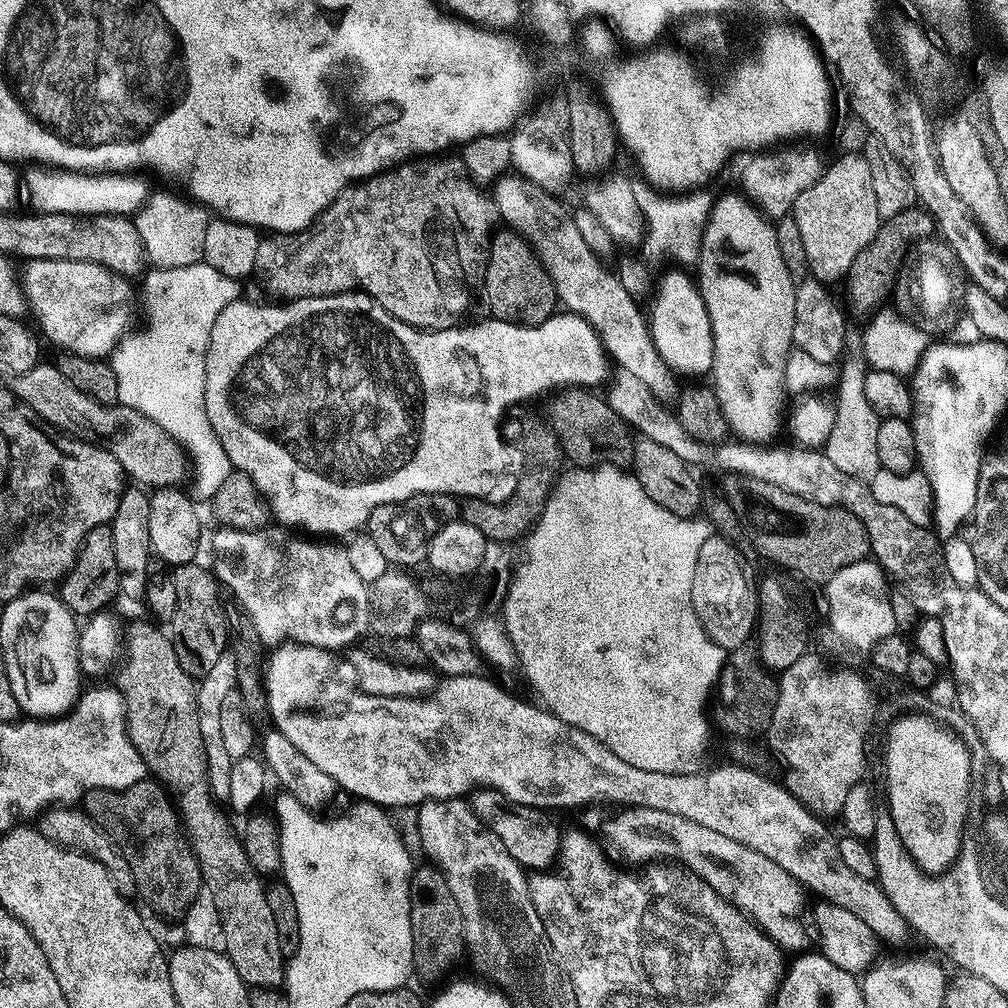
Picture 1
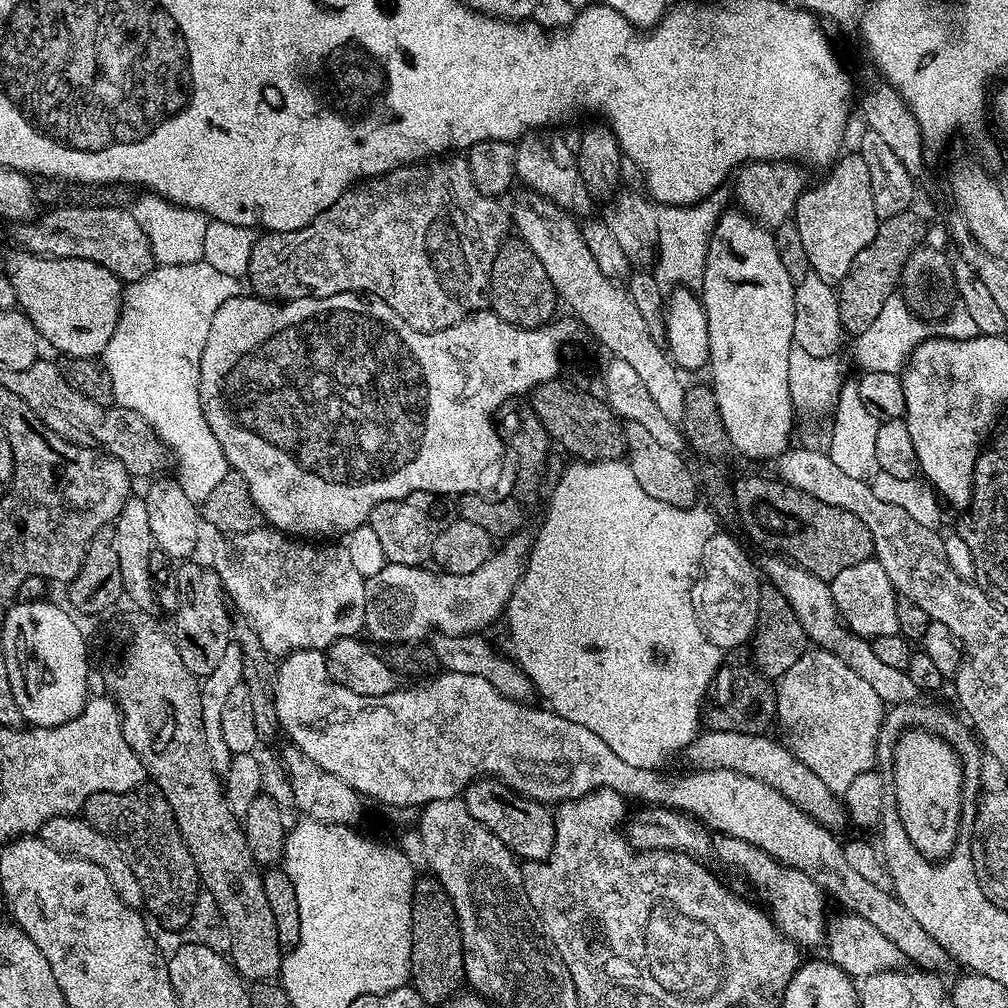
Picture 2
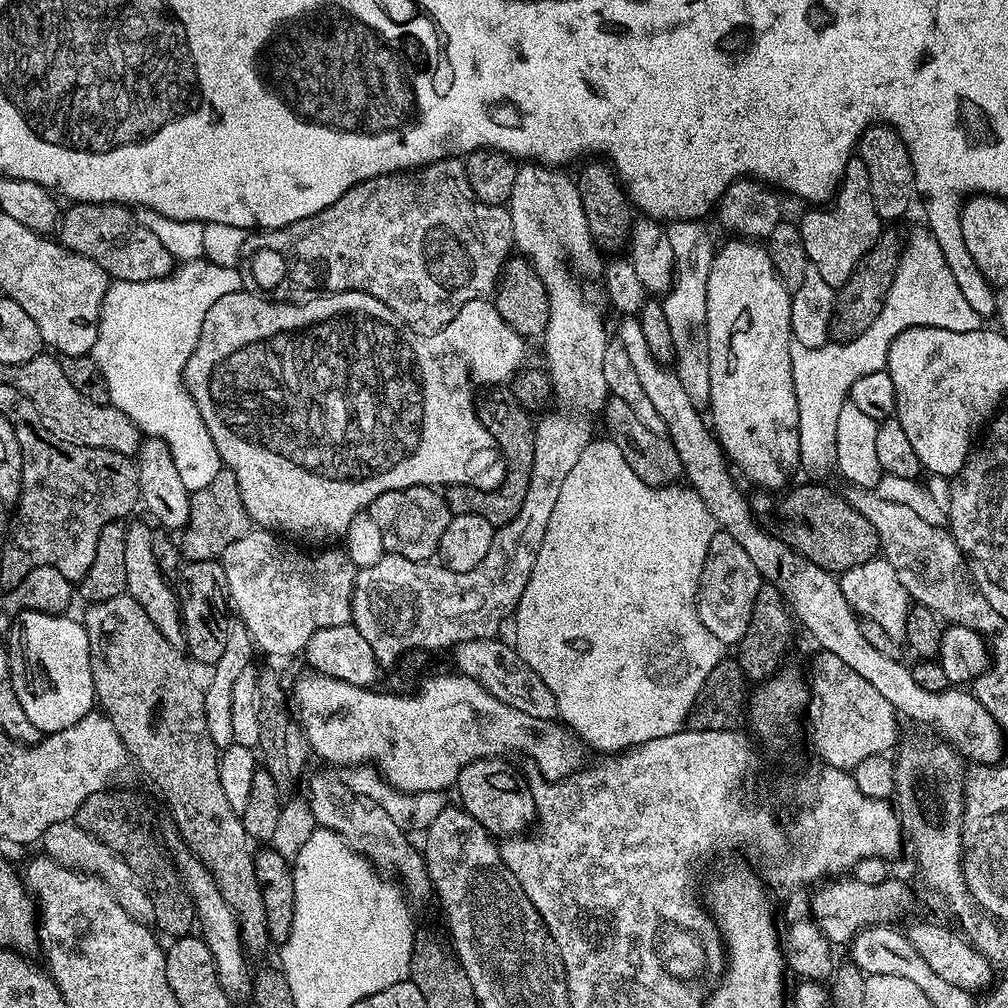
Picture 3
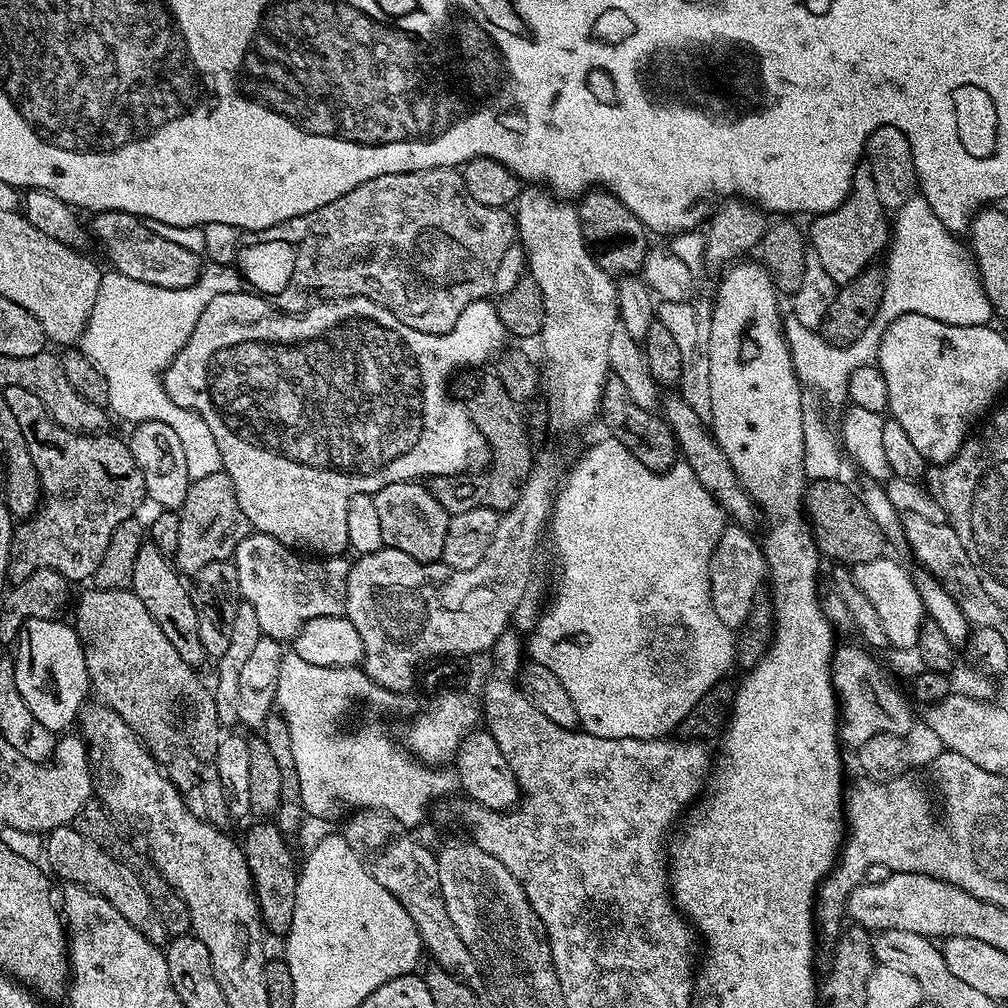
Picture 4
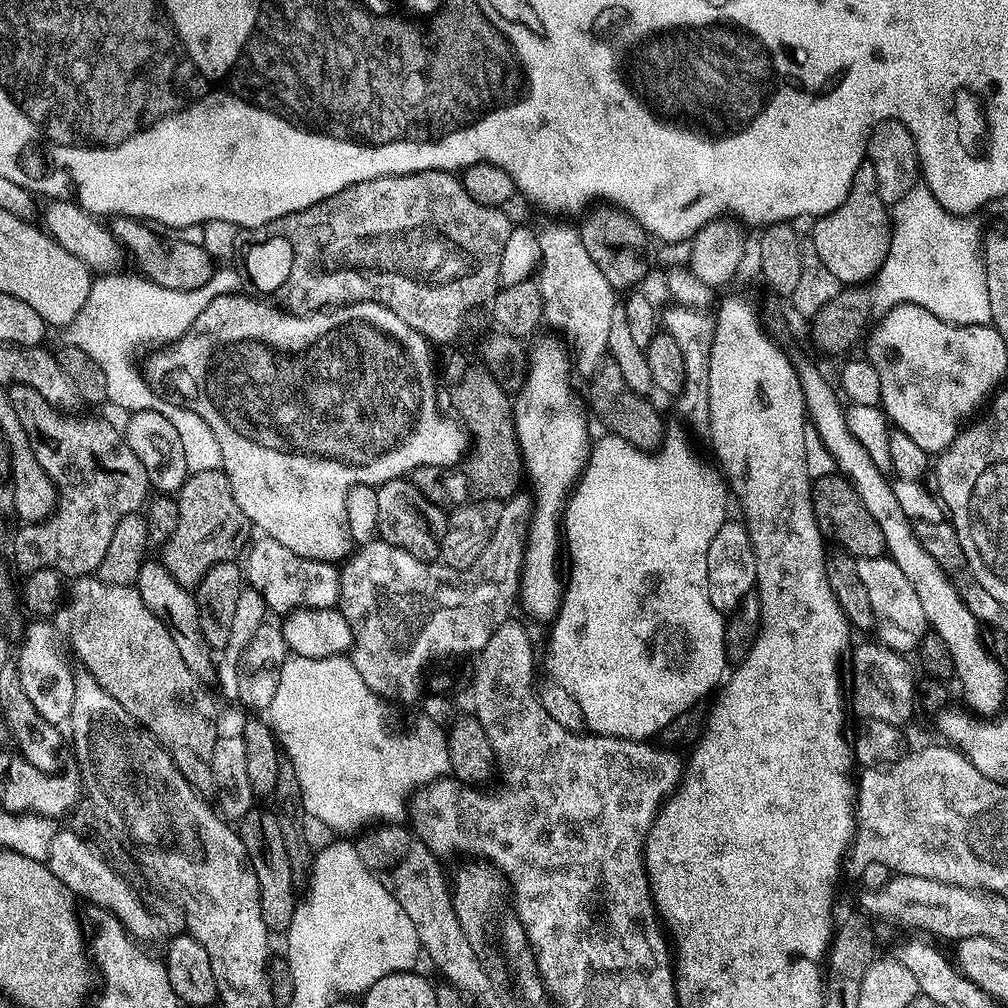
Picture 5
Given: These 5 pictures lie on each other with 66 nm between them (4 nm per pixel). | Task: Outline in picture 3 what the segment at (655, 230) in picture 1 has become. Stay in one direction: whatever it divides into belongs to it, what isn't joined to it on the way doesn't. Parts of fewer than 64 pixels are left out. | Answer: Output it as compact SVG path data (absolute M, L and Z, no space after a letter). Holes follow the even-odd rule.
M703 219L678 220L667 225L670 247L676 259L676 274L671 288L663 297L662 303L666 322L670 326L670 334L674 334L676 343L675 374L683 384L695 386L700 390L708 386L708 362L706 359L706 348L703 343L696 344L692 336L692 328L688 324L696 324L707 321L706 310L706 286L710 278L710 266L712 259L716 256L717 241L712 241L712 232L704 225Z

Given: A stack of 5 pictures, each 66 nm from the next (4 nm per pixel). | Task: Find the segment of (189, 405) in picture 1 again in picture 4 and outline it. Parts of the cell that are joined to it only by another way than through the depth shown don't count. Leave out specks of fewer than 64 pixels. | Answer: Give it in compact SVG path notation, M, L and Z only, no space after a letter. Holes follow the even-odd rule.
M115 270L101 275L94 308L88 316L78 347L106 378L107 407L114 416L116 414L130 421L130 424L145 420L160 421L176 430L176 424L184 424L184 416L194 415L195 411L180 407L169 398L165 392L162 375L170 361L179 354L182 346L189 340L204 302L213 298L212 292L214 290L191 290L190 287L166 288L150 286L148 283L138 286L137 279L128 278Z

